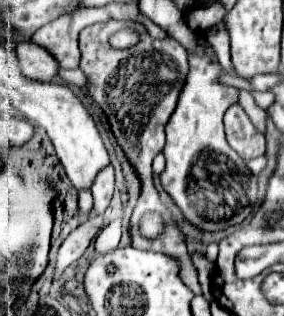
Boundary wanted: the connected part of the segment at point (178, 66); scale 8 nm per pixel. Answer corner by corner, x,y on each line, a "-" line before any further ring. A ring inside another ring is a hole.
106,22
106,24
94,24
88,26
80,32
80,70
88,76
90,86
88,92
96,100
96,104
104,110
108,116
108,122
112,126
112,132
130,158
130,162
136,166
138,176
142,180
142,196
138,200
138,206
134,208
134,214
130,218
130,236
132,236
132,246
140,250
152,250
152,252
162,252
170,258
180,260
180,280
184,282
194,294
200,294
200,282
196,266
190,262
186,244
182,242
180,232
176,230
172,218
168,216
166,208
160,204
158,192
152,186
152,158
164,148
164,128
166,122
170,120
172,112
176,110
180,92
186,84
186,76
190,72
188,64
188,52
174,40
154,40
150,38
148,32
144,32
140,26
134,26
140,30
140,40
138,44
126,48
126,50
116,50
110,46
110,36
114,30
120,30
120,24
124,22
-
156,212
164,220
164,236
158,238
144,238
140,234
140,220
144,214

